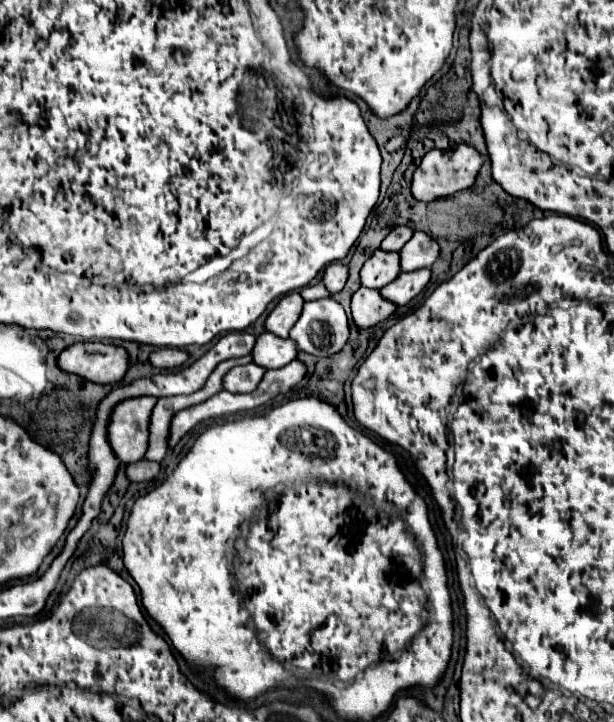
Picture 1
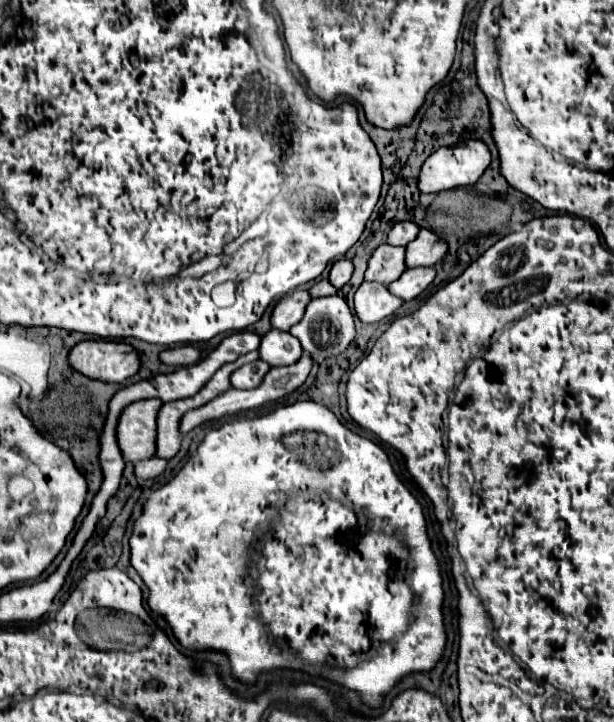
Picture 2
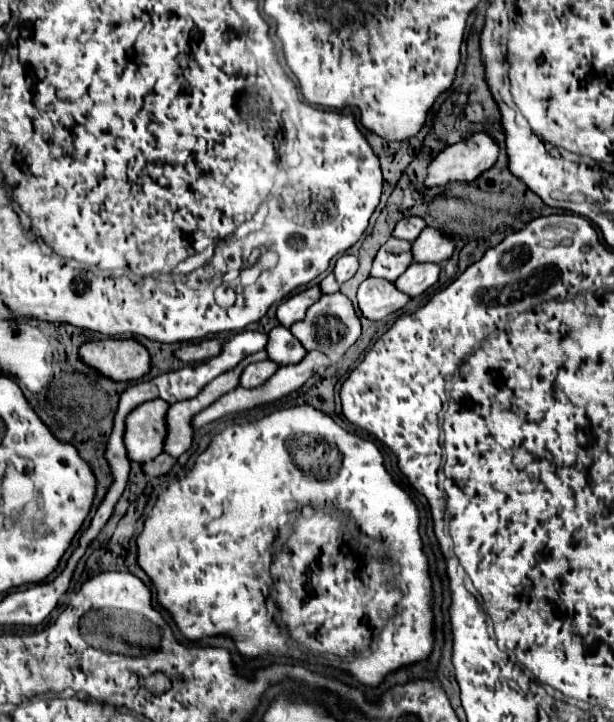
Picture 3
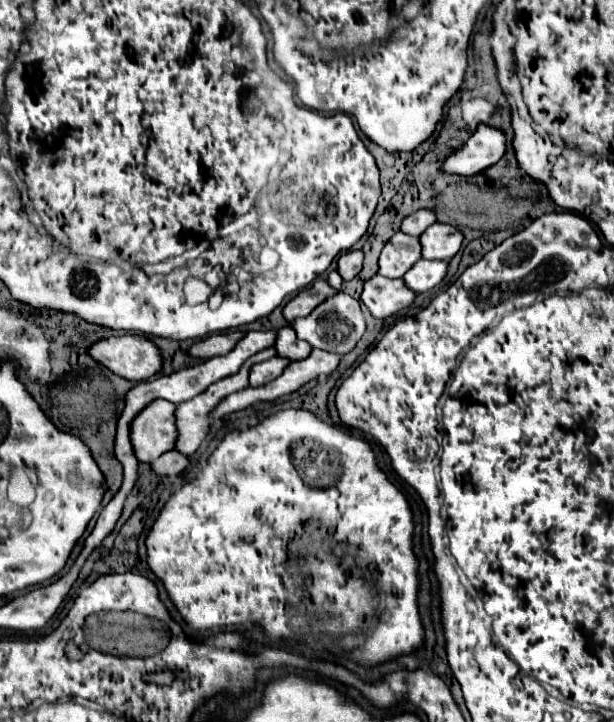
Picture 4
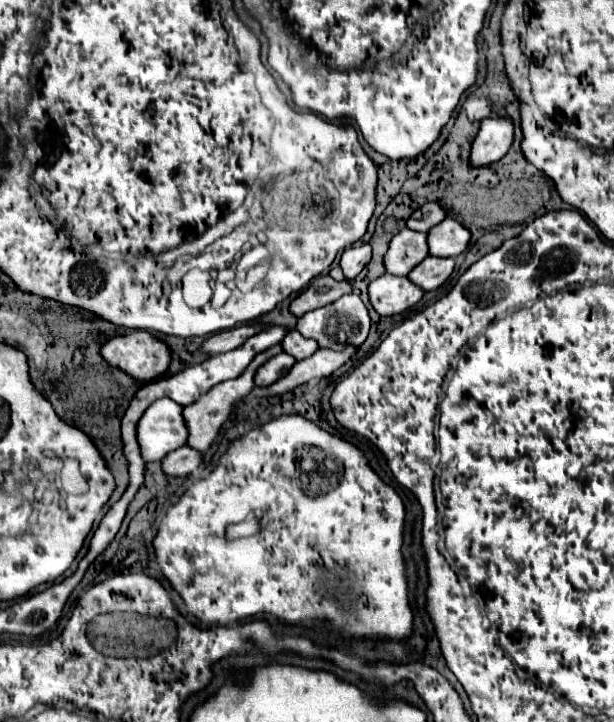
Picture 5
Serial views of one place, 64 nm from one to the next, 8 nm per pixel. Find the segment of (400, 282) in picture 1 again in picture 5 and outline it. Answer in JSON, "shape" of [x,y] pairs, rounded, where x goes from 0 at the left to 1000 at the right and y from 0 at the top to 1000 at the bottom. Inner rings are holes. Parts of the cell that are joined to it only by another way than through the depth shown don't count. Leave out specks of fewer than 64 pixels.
{"shape":[[[697,355],[664,380],[664,385],[671,385],[671,391],[681,399],[697,404],[697,402],[707,402],[717,393],[723,393],[723,388],[736,380],[736,374],[739,374],[739,360],[736,357]]]}

